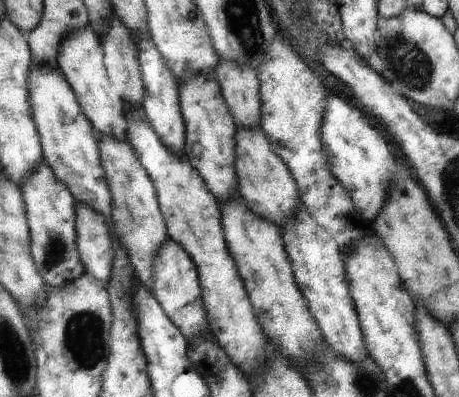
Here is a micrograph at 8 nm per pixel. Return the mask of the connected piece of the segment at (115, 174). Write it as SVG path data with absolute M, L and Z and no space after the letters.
M101 134L99 136L99 151L102 165L106 173L111 195L113 195L114 216L113 229L119 237L119 242L130 255L130 261L135 267L139 281L136 283L145 287L151 295L155 289L156 266L162 245L168 240L169 231L158 205L158 194L154 188L153 179L146 172L145 166L138 157L137 151L126 139L117 136Z

